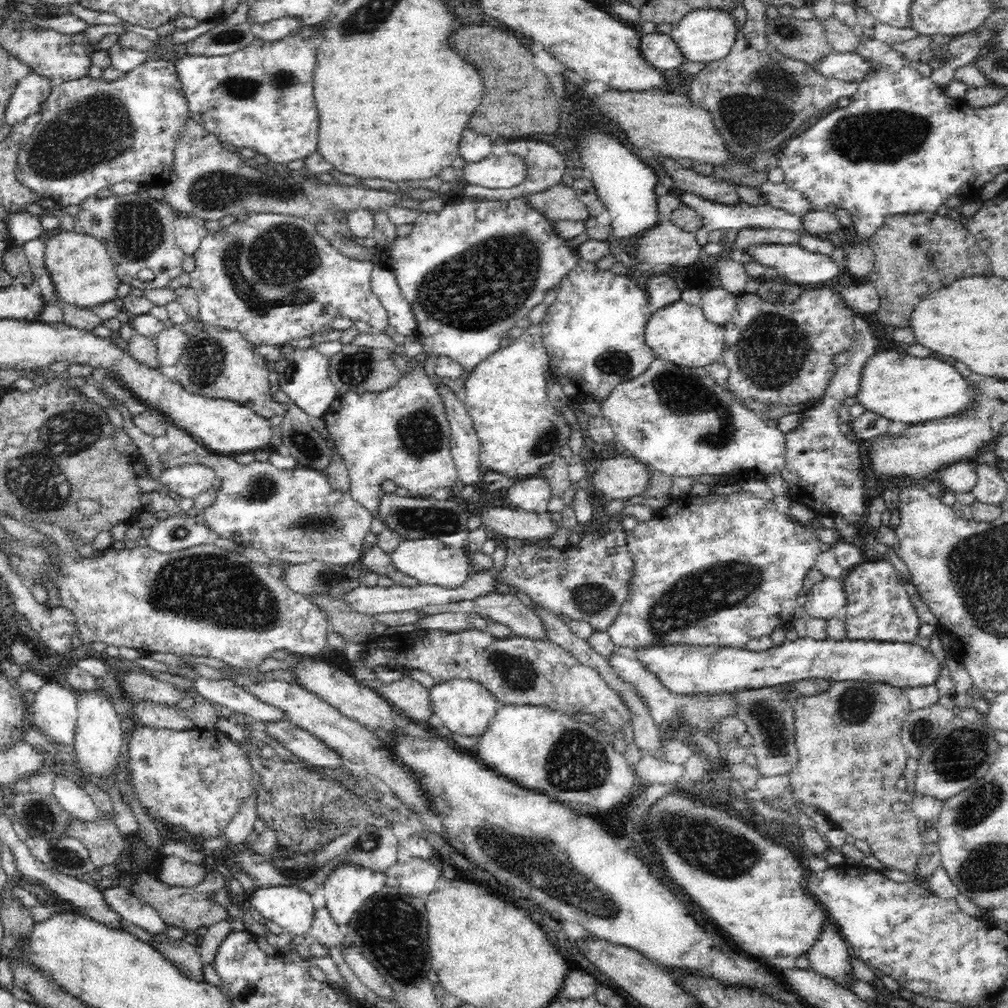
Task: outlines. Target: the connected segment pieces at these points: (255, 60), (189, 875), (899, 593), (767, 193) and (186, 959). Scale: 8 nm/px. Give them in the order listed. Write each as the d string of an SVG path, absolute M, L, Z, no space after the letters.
M301 34L285 36L276 42L254 39L248 46L232 54L216 56L184 55L175 62L183 84L189 116L206 131L232 147L252 148L276 164L303 160L318 148L319 112L313 93L313 72L317 65L317 46Z
M165 855L158 870L158 879L170 886L194 887L200 884L207 872L207 868L187 864L173 855Z
M888 560L866 561L849 570L842 579L848 598L841 617L848 640L879 640L912 643L918 638L920 617L908 597L900 574Z
M768 180L761 184L760 189L765 198L765 204L774 208L780 208L798 216L812 211L810 201L801 192L790 188L784 181L773 183Z
M165 933L153 935L153 939L156 941L154 946L156 951L171 960L190 980L204 981L202 977L204 962L196 946L186 944L184 941L173 940Z

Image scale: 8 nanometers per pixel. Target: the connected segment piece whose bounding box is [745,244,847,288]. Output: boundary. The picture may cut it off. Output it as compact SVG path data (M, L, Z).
M799 244L756 245L745 251L754 257L755 262L776 268L780 278L804 288L829 283L847 272L843 265L832 261L831 256L808 252Z

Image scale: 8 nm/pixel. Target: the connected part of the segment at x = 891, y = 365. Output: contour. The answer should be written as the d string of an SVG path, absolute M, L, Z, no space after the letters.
M884 350L868 360L857 400L866 411L873 410L890 421L919 423L973 413L980 408L978 396L976 383L940 358L914 358L896 350Z

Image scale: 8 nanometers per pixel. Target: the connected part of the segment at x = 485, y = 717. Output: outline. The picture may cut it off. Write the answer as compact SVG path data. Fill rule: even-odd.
M454 679L443 683L437 683L430 689L430 696L433 706L433 714L440 718L447 734L456 733L462 736L482 736L488 725L493 720L497 708L500 706L499 700L483 684L471 680Z

